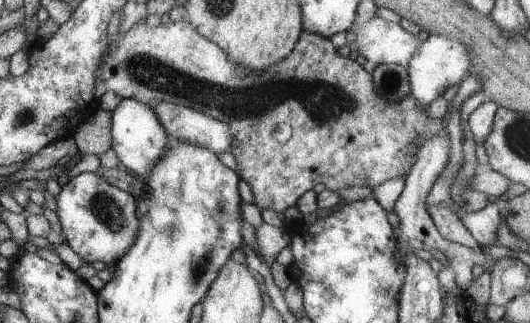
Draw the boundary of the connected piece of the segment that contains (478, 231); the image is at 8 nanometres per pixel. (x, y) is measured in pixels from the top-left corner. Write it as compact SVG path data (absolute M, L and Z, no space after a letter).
M489 202L484 209L476 213L465 212L461 216L463 225L482 249L498 243L498 225L502 223L499 213L502 204Z

